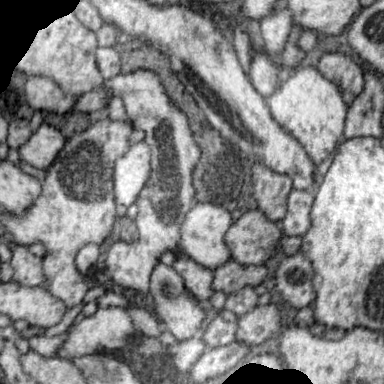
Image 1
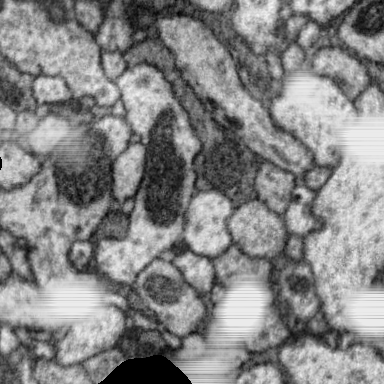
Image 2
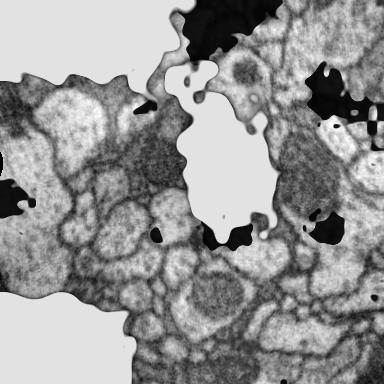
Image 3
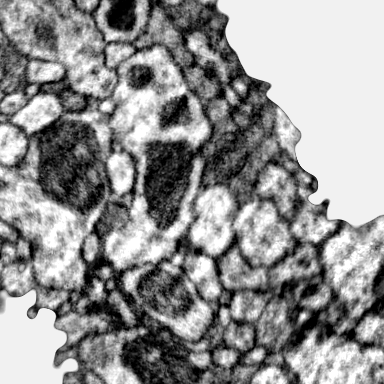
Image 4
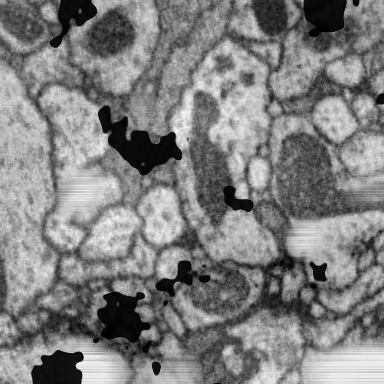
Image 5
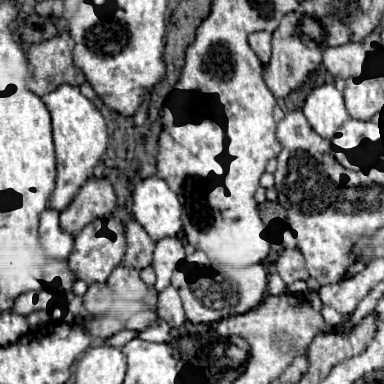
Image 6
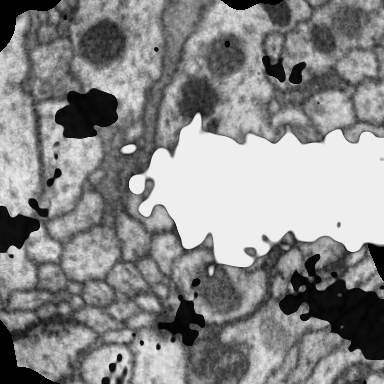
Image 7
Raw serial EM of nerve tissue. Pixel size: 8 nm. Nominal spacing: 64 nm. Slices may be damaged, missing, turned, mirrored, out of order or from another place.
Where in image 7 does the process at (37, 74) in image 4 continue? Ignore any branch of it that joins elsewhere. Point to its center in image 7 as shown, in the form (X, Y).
(362, 64)

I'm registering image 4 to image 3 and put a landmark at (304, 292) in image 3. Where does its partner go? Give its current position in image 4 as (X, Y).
(86, 286)

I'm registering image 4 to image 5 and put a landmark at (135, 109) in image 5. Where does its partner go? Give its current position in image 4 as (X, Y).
(249, 107)

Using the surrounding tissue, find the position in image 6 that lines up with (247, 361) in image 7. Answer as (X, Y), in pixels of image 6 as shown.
(245, 354)

